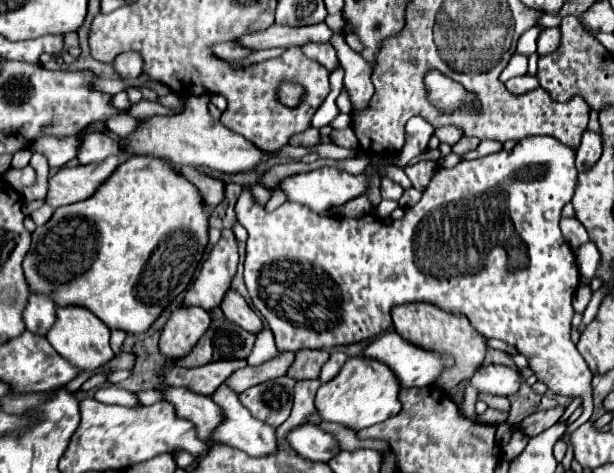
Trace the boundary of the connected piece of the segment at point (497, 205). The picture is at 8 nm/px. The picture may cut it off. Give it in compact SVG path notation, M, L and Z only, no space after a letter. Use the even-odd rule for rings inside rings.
M528 137L516 143L512 151L498 151L480 159L472 161L462 161L452 169L438 169L430 181L430 185L424 189L422 199L406 209L404 219L392 221L390 225L382 223L376 215L364 215L360 219L348 219L348 217L320 217L318 213L312 213L308 207L298 205L298 203L282 203L274 213L266 213L264 207L256 205L248 189L242 191L238 203L236 203L236 219L248 229L248 243L246 243L246 261L244 261L244 281L248 287L248 293L252 297L252 303L256 309L264 309L264 319L270 325L276 345L280 351L300 351L300 349L322 349L322 347L336 347L336 345L348 345L356 341L364 341L370 337L376 337L384 333L386 329L392 327L392 317L390 309L394 305L402 303L416 303L422 299L428 299L424 303L434 303L440 309L448 313L460 313L468 317L472 327L482 333L484 337L496 337L512 347L518 349L528 359L528 367L534 371L536 379L546 383L548 389L556 395L568 395L568 397L580 397L582 399L583 413L566 429L566 433L574 431L580 425L590 420L592 415L592 373L588 371L586 361L578 353L576 345L570 339L570 329L572 329L572 317L574 317L574 307L572 307L572 295L574 287L578 287L578 267L576 267L576 257L570 245L564 241L558 221L562 217L562 207L570 201L572 191L576 189L576 167L574 167L574 155L576 151L568 149L564 143L560 143L554 137Z

